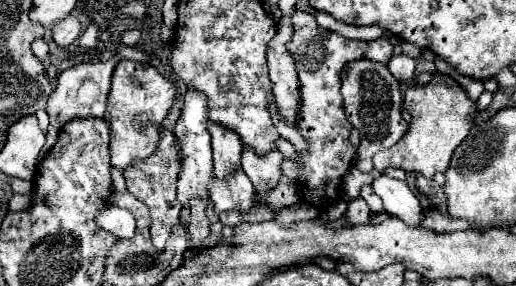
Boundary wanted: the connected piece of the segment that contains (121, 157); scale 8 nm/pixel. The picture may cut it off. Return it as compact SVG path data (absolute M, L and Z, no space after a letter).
M121 60L113 70L113 82L107 102L104 119L109 125L111 165L119 170L129 168L133 160L145 160L145 156L153 154L159 144L161 122L165 120L177 88L165 80L155 68L149 64Z

